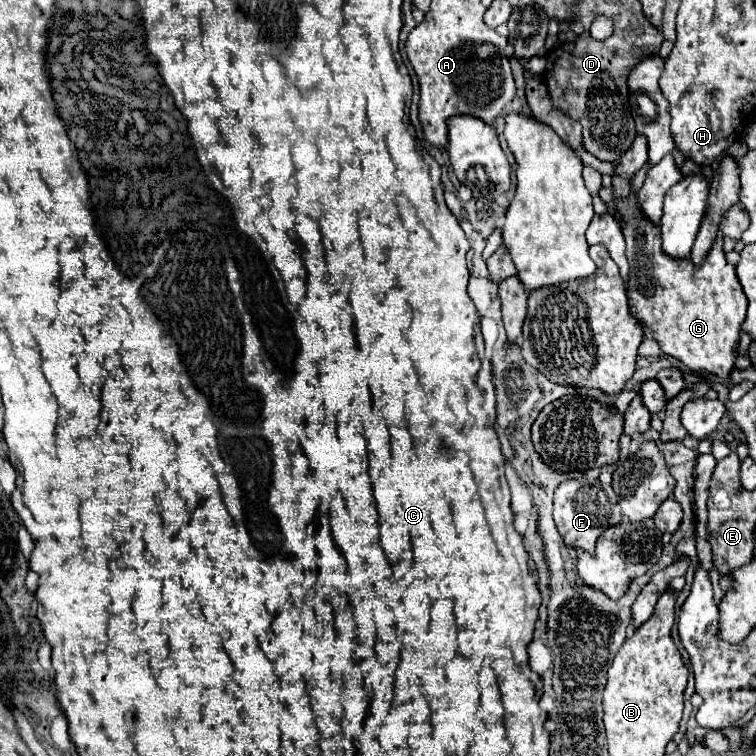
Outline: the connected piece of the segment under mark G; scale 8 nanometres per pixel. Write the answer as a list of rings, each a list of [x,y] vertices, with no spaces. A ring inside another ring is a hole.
[[[614,173],[612,189],[618,201],[618,213],[624,221],[622,231],[626,239],[626,257],[630,261],[630,313],[642,323],[644,335],[660,343],[664,355],[674,357],[692,371],[708,373],[722,381],[728,379],[738,355],[740,331],[746,317],[746,297],[740,289],[734,265],[724,257],[722,241],[716,241],[698,269],[692,261],[668,261],[668,257],[660,253],[660,229],[640,217],[630,181],[620,181]]]

